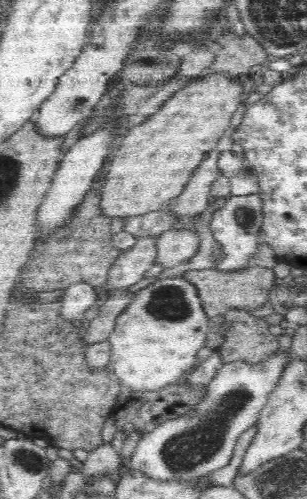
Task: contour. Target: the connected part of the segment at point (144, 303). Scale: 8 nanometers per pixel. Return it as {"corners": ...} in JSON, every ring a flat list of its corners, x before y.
{"corners":[[165,278,137,291,134,300,117,316,108,337,111,366,126,389,157,391,184,380,198,364,196,357,205,345,214,321,207,317,199,292,187,278]]}

